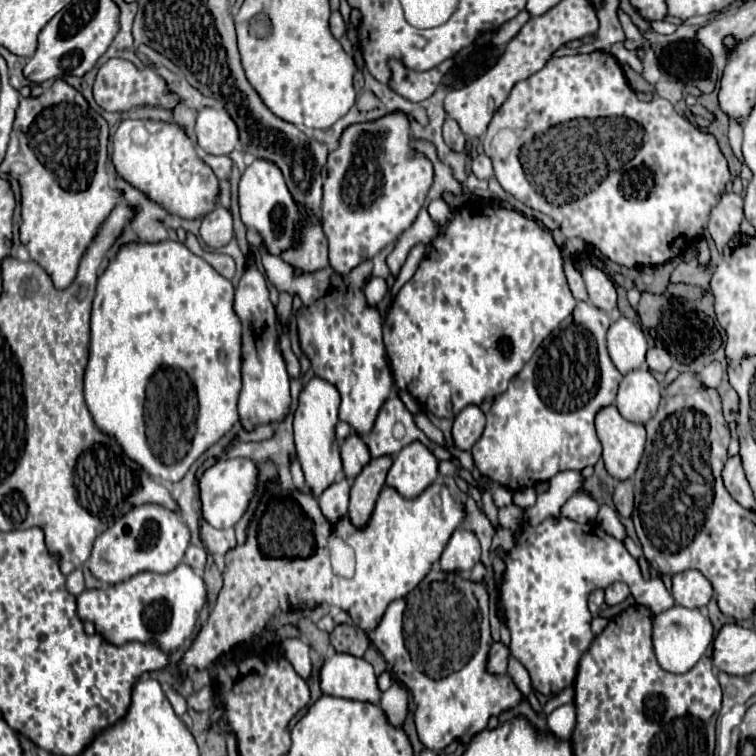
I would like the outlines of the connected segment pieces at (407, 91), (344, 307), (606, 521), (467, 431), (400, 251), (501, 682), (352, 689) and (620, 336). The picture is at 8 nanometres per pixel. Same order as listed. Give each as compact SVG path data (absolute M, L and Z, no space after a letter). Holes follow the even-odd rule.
M390 59L388 64L392 71L392 78L390 78L388 86L396 94L400 94L402 98L406 98L410 102L422 102L422 100L430 98L430 94L436 92L442 76L452 66L452 60L446 60L446 62L438 64L432 70L426 70L426 72L406 70L400 61L395 59Z
M262 250L262 264L266 270L268 280L282 292L296 294L302 300L302 310L298 312L298 332L300 332L300 346L308 354L312 368L318 378L336 386L340 394L340 420L348 422L360 436L368 434L376 422L378 410L386 402L392 392L392 376L386 366L386 348L382 342L382 320L376 308L366 306L362 284L372 272L372 262L366 260L362 266L354 268L348 276L338 276L332 268L320 270L318 274L302 274L296 276L294 268L284 262L282 258L274 258Z
M600 506L598 522L600 522L600 526L602 526L610 536L614 536L616 540L620 540L620 542L626 540L626 530L624 530L624 526L622 526L616 510L612 510L612 508L608 508L608 506Z
M466 406L466 410L462 410L462 414L458 414L458 418L454 418L454 428L452 428L452 436L454 436L454 444L458 450L470 450L474 446L474 442L480 438L484 430L484 414L478 406Z
M422 208L414 220L414 224L402 232L402 236L398 238L398 244L394 248L394 252L388 256L388 266L394 278L400 274L400 268L410 252L410 248L414 248L420 242L432 242L438 234L438 228L434 224L434 220L428 216L426 208Z
M436 564L408 596L390 602L380 624L366 634L380 652L380 658L388 664L394 678L412 694L416 704L414 722L418 738L428 750L442 752L454 740L460 744L470 742L486 728L490 716L500 716L502 712L518 706L522 700L522 694L510 676L504 674L498 678L486 672L486 654L492 646L492 638L488 624L488 592L484 582L472 584L460 574L442 574ZM420 662L424 662L426 672L420 670Z
M334 654L334 658L322 666L320 686L324 694L344 700L378 704L382 698L374 668L364 658L350 654Z
M620 316L608 330L608 352L614 366L628 374L646 362L646 336L636 322Z

